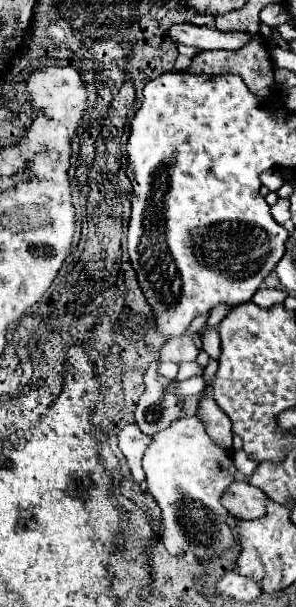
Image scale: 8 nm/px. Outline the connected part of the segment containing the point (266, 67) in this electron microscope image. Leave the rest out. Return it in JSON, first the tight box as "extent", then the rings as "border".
{"extent":[187,43,275,97],"border":[[[247,43],[237,51],[217,51],[217,53],[201,51],[187,71],[209,75],[235,73],[243,77],[243,81],[253,93],[269,97],[275,85],[273,69],[275,63],[265,47],[261,47],[259,43]]]}

